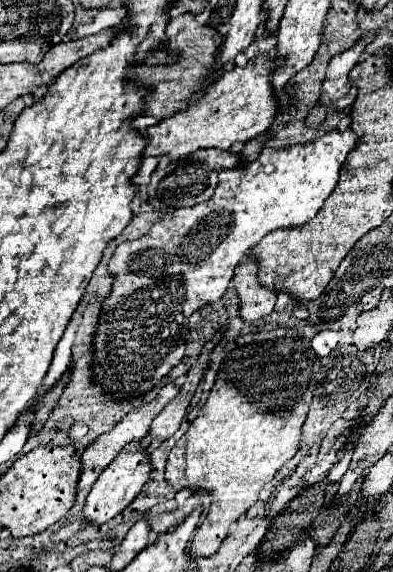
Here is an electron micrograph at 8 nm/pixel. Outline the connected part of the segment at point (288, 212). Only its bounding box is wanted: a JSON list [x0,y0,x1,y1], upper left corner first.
[95,129,357,399]

